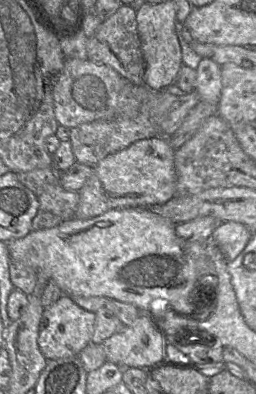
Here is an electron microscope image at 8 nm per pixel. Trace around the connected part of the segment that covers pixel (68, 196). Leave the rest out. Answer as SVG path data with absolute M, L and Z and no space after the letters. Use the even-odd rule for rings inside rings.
M48 167L19 172L17 177L35 194L39 202L38 212L32 220L32 231L53 228L75 218L79 194L62 187L61 172L57 168Z

